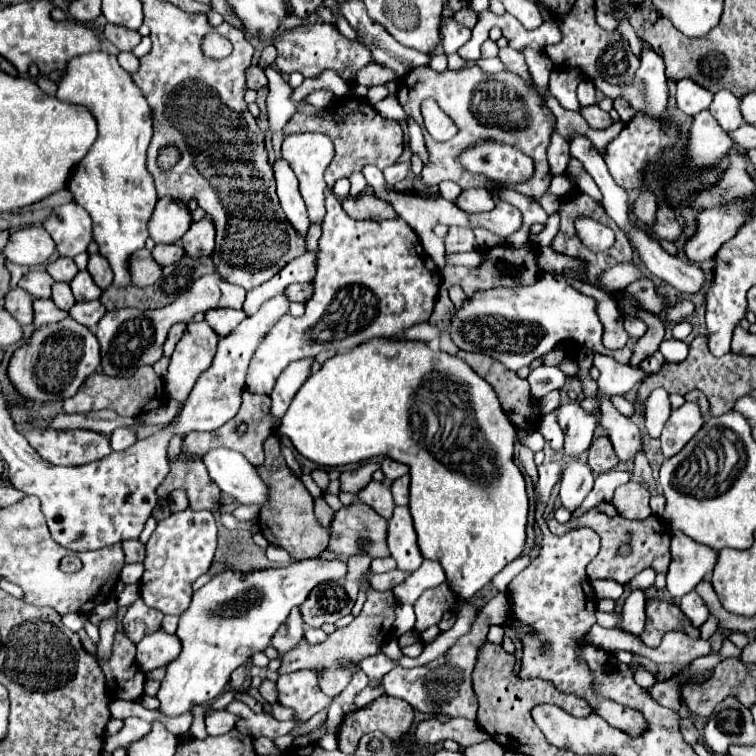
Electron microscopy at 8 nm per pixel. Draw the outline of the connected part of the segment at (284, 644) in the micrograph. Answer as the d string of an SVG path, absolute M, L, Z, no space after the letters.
M294 607L288 615L288 619L280 625L280 629L272 637L272 647L284 655L290 649L294 649L298 643L304 641L304 621L300 615L300 609Z

